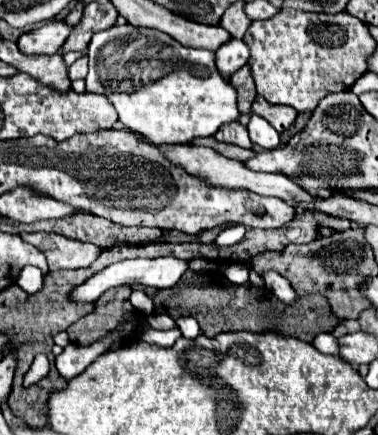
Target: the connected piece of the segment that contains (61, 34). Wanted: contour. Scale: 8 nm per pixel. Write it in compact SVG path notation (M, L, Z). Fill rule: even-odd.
M48 22L40 28L34 28L26 34L22 34L18 48L20 48L20 52L24 52L28 56L32 56L32 54L54 54L66 42L70 28L72 26L68 26L64 22Z

